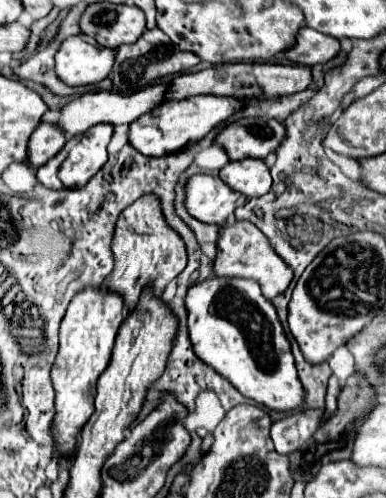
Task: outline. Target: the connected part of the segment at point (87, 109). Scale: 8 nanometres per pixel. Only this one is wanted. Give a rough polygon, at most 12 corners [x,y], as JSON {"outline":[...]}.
{"outline":[[168,83],[132,95],[94,91],[60,109],[56,125],[80,135],[122,125],[164,103]]}

